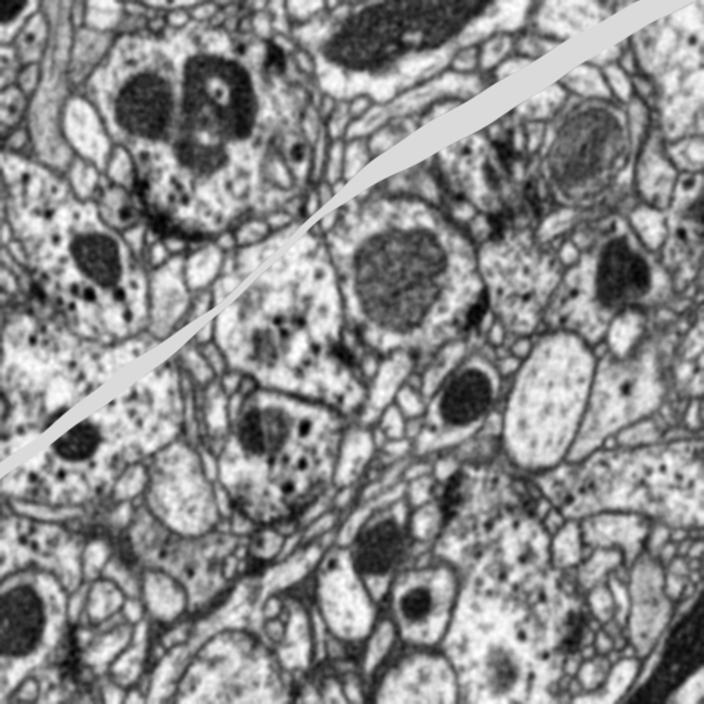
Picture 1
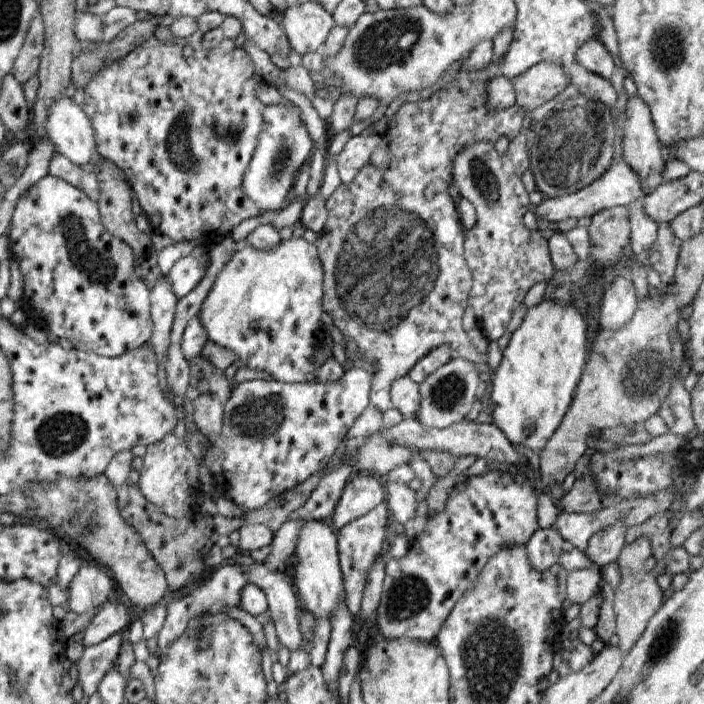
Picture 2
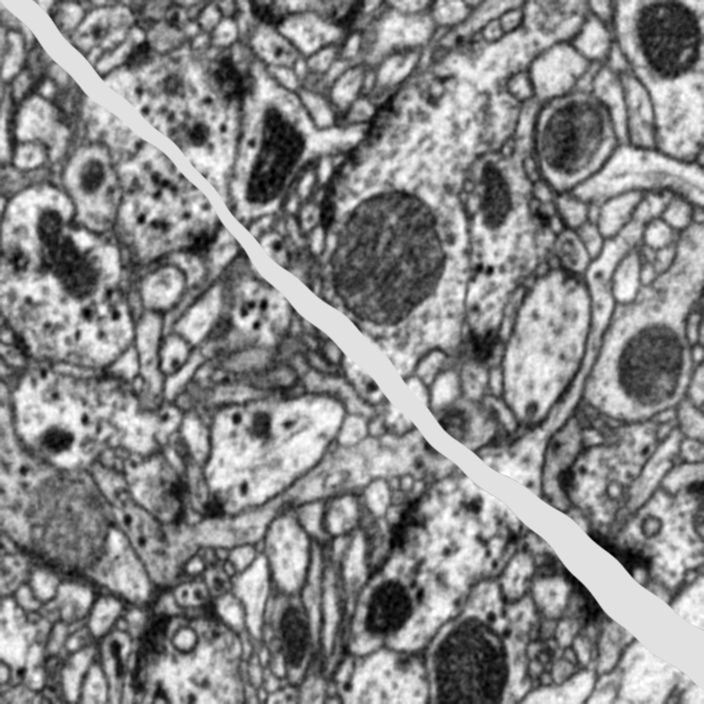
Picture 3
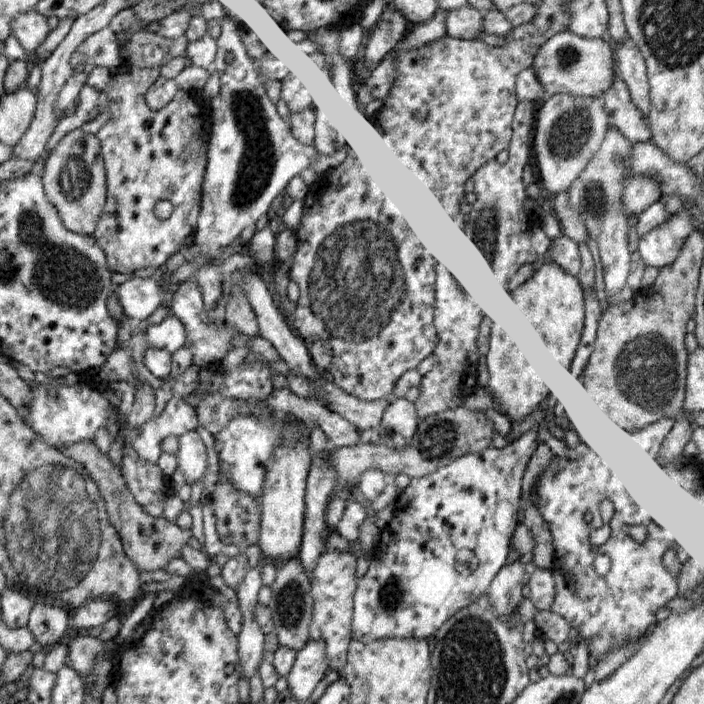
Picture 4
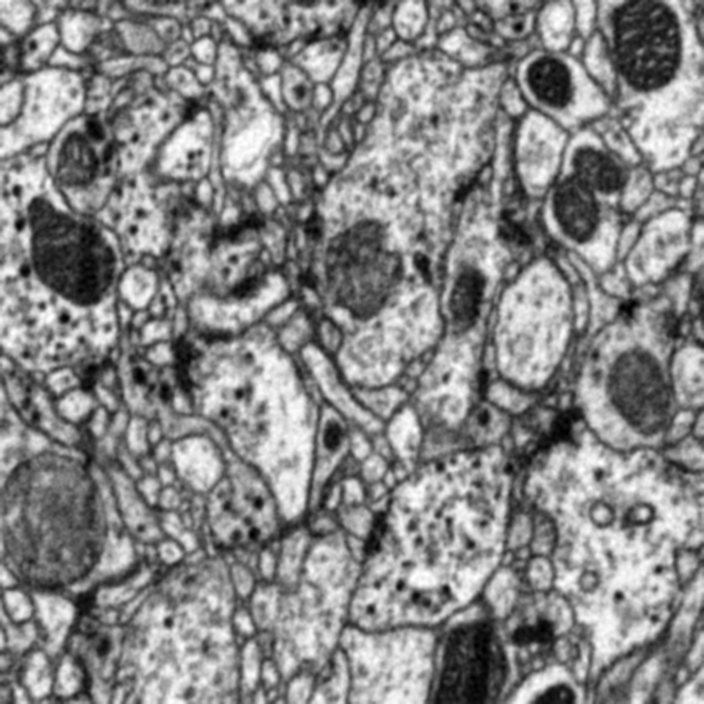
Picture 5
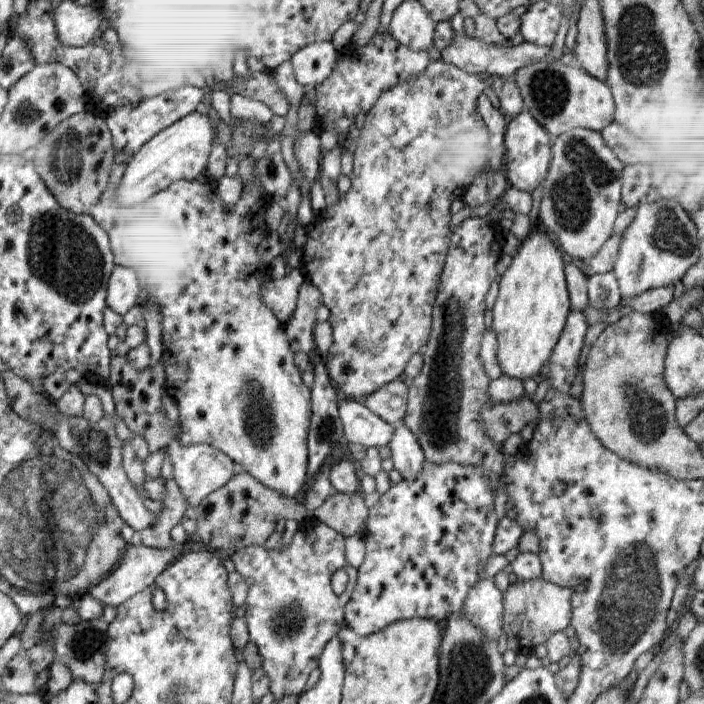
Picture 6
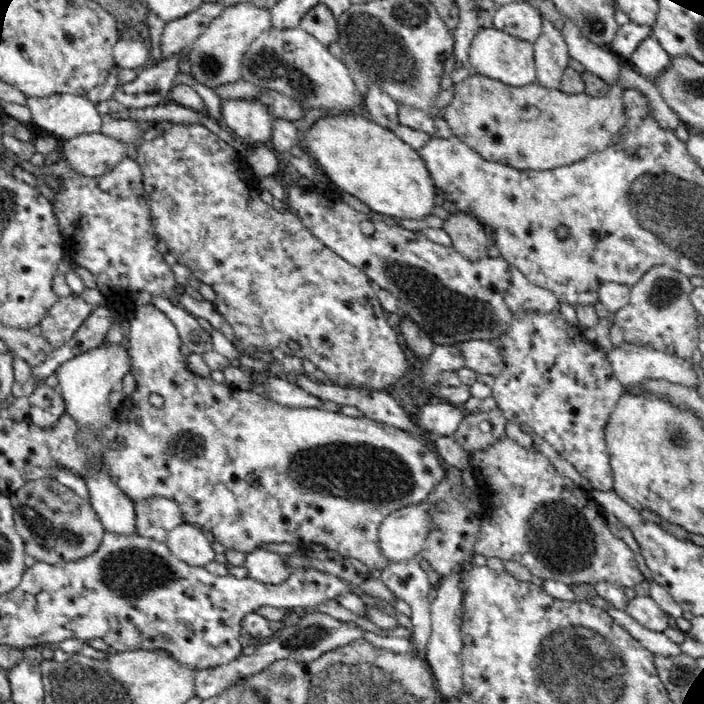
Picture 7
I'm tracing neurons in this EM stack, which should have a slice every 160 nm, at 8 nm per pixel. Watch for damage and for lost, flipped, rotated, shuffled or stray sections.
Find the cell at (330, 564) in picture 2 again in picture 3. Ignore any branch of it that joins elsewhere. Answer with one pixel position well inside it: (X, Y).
(288, 547)

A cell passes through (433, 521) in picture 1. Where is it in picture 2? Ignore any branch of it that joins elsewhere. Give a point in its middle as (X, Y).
(402, 502)

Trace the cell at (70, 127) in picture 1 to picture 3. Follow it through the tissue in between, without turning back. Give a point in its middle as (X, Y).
(36, 121)

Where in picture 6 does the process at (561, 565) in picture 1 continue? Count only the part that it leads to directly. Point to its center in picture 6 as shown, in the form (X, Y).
(484, 604)

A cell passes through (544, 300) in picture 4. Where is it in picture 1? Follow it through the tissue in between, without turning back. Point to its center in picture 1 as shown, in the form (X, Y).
(546, 406)

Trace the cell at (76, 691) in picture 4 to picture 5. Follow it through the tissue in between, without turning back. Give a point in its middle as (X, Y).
(70, 677)

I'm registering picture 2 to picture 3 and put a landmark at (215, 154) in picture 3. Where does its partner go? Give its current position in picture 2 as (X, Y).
(213, 157)

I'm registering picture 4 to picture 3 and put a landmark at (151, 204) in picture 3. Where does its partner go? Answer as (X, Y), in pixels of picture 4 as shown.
(142, 212)

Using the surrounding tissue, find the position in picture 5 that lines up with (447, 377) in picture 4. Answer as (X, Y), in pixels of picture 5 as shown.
(455, 369)

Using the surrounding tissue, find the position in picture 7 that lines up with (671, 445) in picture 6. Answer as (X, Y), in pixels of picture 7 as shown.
(577, 108)

